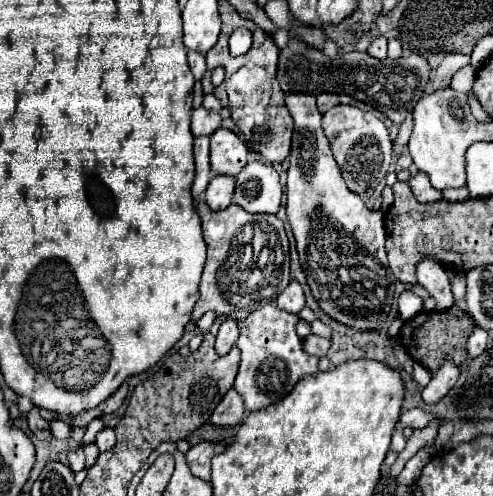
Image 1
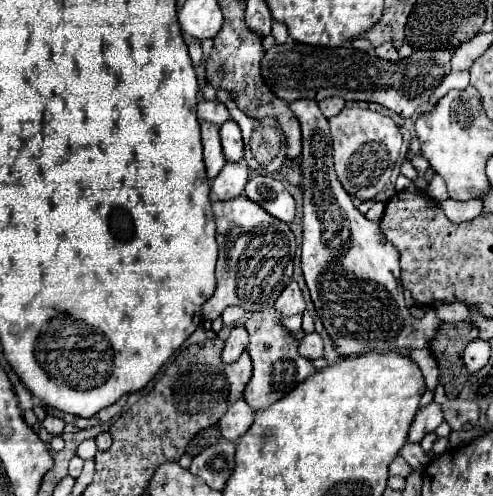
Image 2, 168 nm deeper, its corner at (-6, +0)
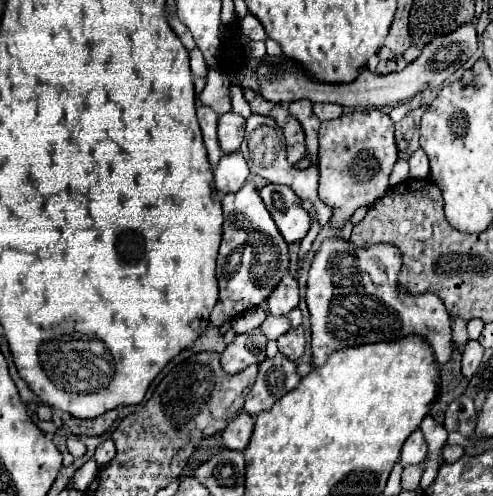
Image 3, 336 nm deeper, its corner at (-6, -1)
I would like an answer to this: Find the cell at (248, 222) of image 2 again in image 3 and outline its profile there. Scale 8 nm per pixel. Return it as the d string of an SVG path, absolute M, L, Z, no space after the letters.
M246 181L238 193L224 195L222 211L222 243L216 261L220 299L210 315L210 323L216 327L224 325L234 315L240 315L250 307L266 303L268 295L272 295L280 279L288 273L290 263L288 243L284 243L284 237L280 235L252 181Z

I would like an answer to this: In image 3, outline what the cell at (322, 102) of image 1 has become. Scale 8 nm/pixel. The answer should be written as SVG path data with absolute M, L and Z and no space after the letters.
M316 103L314 105L314 115L320 121L328 121L328 119L336 119L342 115L342 107L336 103Z

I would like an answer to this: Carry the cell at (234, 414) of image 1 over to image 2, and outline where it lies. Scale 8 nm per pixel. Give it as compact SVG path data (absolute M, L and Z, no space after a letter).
M240 398L240 402L234 402L228 408L228 412L220 418L218 424L220 424L222 436L226 440L236 442L236 440L240 440L248 432L252 422L254 422L254 410Z

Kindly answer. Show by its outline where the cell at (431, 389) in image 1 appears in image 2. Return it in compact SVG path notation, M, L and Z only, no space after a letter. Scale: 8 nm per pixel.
M430 402L424 410L420 410L410 426L410 434L408 434L408 440L410 442L422 442L422 438L428 434L428 432L434 432L438 428L438 424L442 422L442 410L436 402Z

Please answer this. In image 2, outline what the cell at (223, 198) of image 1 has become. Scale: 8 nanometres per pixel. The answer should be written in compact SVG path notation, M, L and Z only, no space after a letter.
M226 162L220 174L212 182L212 192L220 200L230 200L242 194L246 182L248 182L246 162Z

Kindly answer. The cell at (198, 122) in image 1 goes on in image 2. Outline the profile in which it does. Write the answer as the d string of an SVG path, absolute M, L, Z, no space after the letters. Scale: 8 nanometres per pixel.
M200 100L198 102L198 118L208 120L208 122L212 122L216 126L222 126L230 118L230 112L218 100Z

